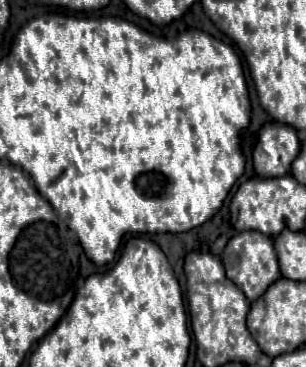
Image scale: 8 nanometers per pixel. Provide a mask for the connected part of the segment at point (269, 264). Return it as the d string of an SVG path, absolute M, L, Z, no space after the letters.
M238 233L232 237L222 253L222 263L226 269L226 277L236 283L248 301L256 301L266 289L280 279L280 269L278 269L278 257L274 251L274 241L262 233Z

